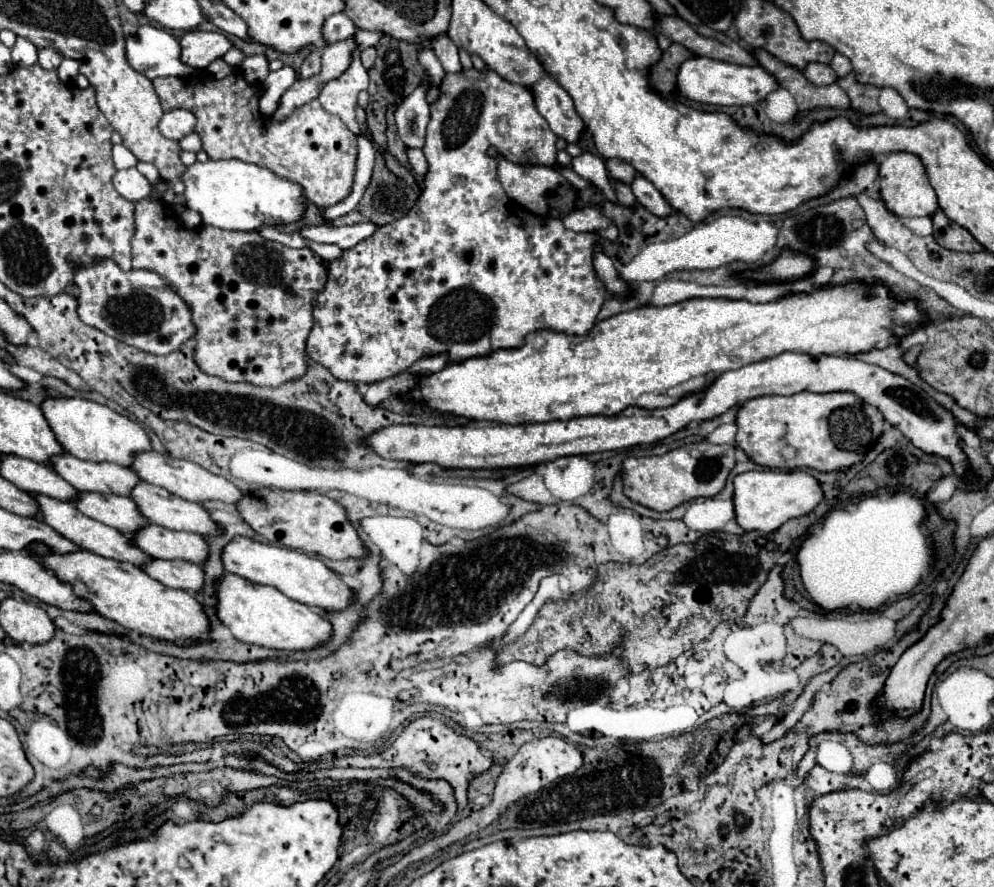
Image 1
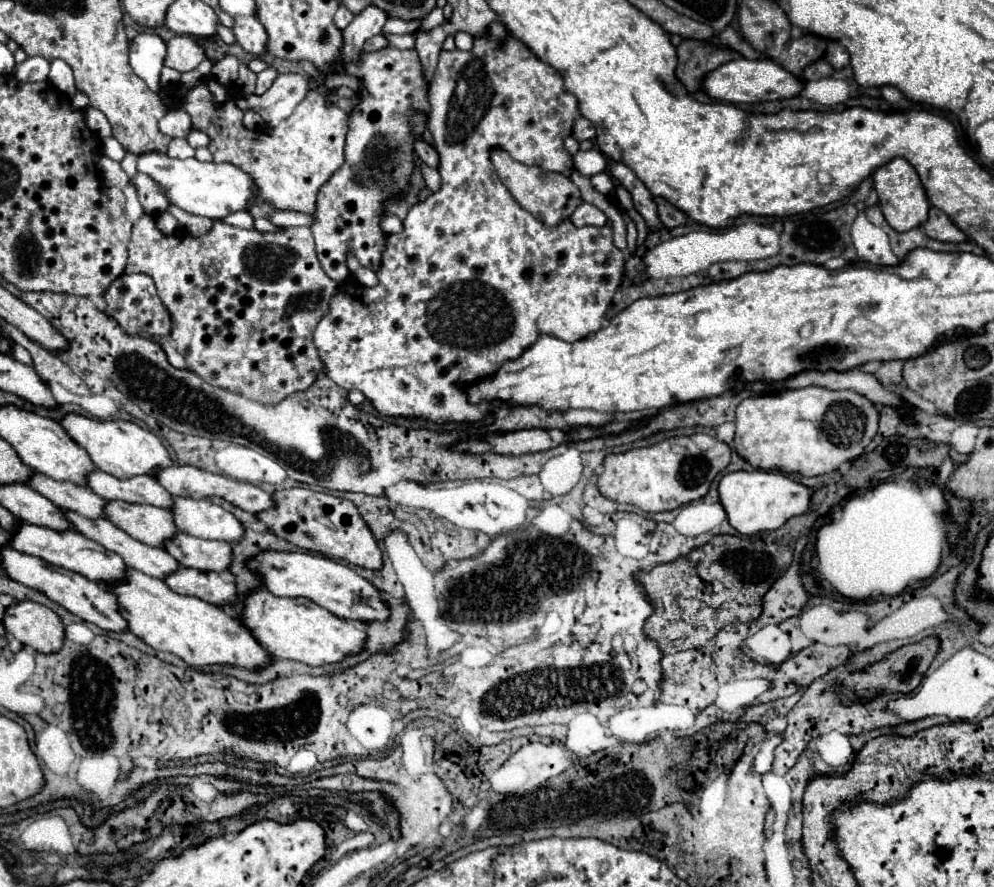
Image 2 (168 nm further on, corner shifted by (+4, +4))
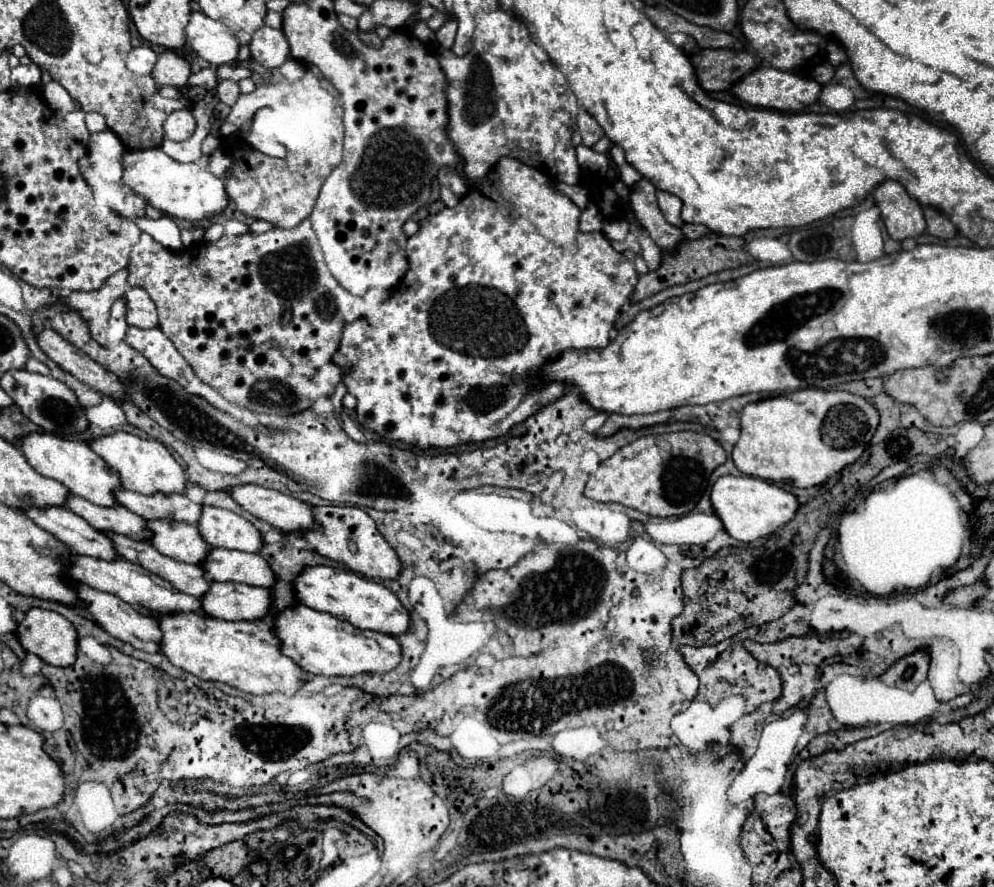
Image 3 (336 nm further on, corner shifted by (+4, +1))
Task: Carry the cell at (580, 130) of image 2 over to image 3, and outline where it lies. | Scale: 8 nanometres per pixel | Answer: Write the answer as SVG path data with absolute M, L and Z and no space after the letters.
M580 108L580 112L578 112L578 130L582 134L584 146L592 146L594 142L598 142L604 136L604 130L600 128L600 124L584 108Z

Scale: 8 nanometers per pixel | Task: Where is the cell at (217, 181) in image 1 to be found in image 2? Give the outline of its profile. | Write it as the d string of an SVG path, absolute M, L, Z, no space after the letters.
M150 151L138 155L138 173L152 177L168 201L192 215L202 215L210 219L222 219L228 213L244 211L256 203L256 189L244 171L230 163L202 163L198 159L172 159L166 153Z

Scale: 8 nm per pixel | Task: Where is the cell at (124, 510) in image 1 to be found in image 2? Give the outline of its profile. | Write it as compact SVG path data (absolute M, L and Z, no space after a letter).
M110 501L106 505L106 517L122 527L130 537L150 545L164 547L164 543L178 535L172 511L150 507L150 505L130 505L124 501Z

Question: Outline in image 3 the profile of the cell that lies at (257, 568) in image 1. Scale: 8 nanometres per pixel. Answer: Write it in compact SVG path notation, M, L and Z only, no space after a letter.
M306 566L306 570L302 570L294 578L292 586L294 586L294 596L298 604L310 606L320 612L328 612L338 620L354 624L356 628L384 632L392 636L398 636L408 630L408 624L410 624L408 610L400 604L396 594L392 594L388 588L384 588L376 580L364 578L354 572L336 570L332 566Z

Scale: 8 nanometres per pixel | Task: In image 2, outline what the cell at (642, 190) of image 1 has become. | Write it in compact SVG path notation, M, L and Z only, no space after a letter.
M656 199L656 203L658 203L658 215L660 215L662 223L664 223L668 229L680 227L680 225L686 225L686 223L688 223L688 217L686 217L682 211L678 211L676 207L672 207L670 203L666 203L664 199Z

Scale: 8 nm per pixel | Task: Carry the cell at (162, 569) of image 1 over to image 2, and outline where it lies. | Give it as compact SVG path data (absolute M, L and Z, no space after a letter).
M182 567L178 575L170 575L164 579L166 585L178 595L198 597L210 605L234 605L238 601L234 576L229 571L212 573L212 571L190 571Z

